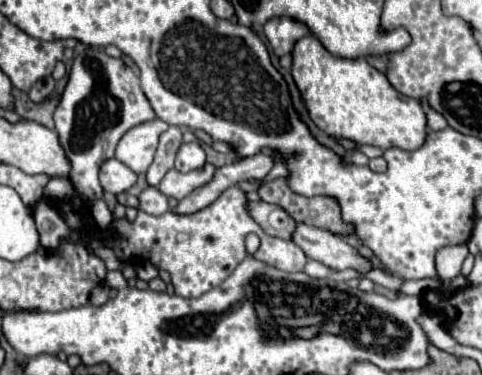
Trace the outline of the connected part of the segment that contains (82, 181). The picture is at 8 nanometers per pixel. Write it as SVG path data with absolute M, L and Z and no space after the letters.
M88 48L72 64L68 84L54 114L60 144L72 164L70 182L90 200L104 196L98 180L100 166L114 156L118 140L136 124L154 120L156 114L140 88L138 76L120 60L110 58L100 48Z

